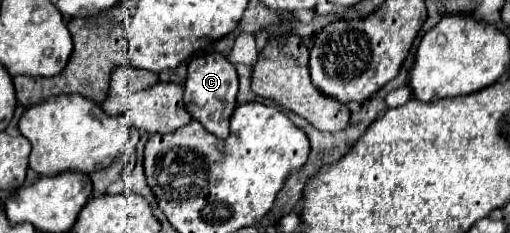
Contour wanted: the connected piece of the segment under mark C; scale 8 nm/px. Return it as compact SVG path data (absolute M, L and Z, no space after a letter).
M207 52L207 54L197 54L191 58L187 66L187 78L185 78L185 106L193 118L197 118L211 134L225 138L229 132L229 118L235 110L237 102L237 72L235 66L217 52Z

